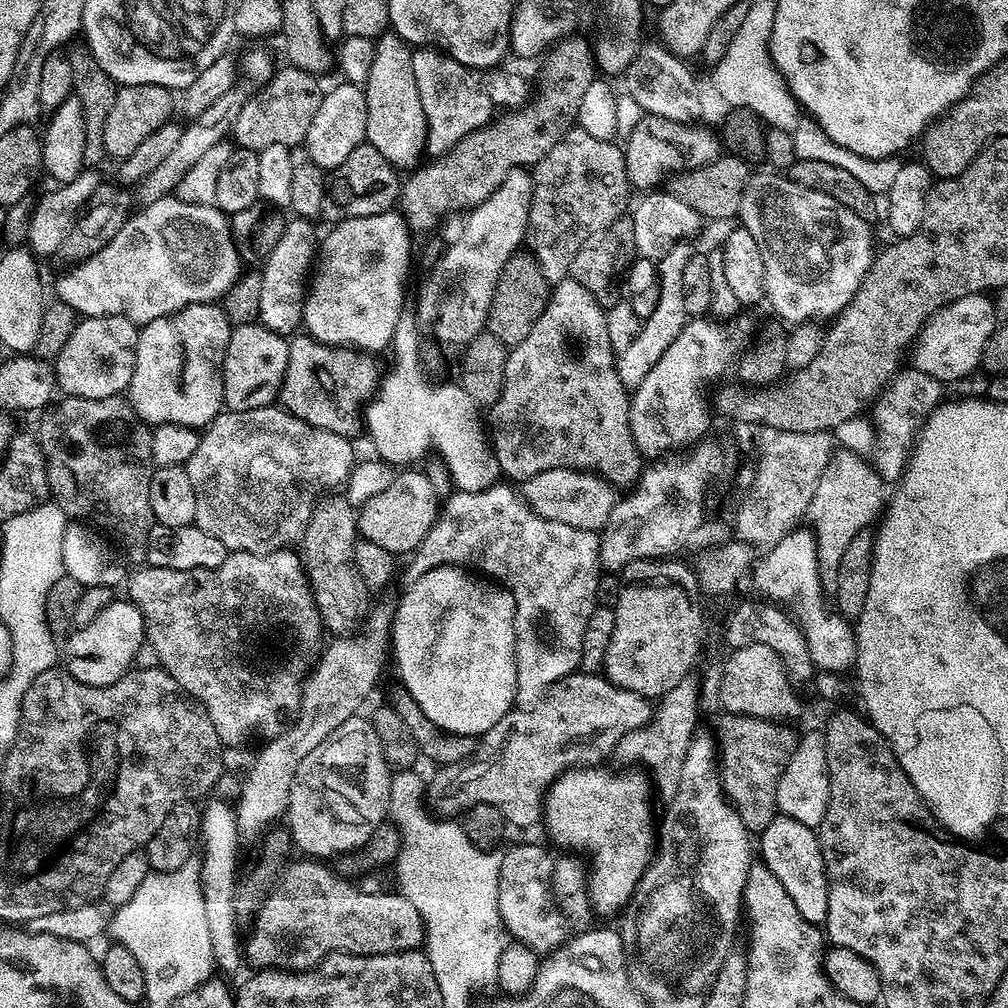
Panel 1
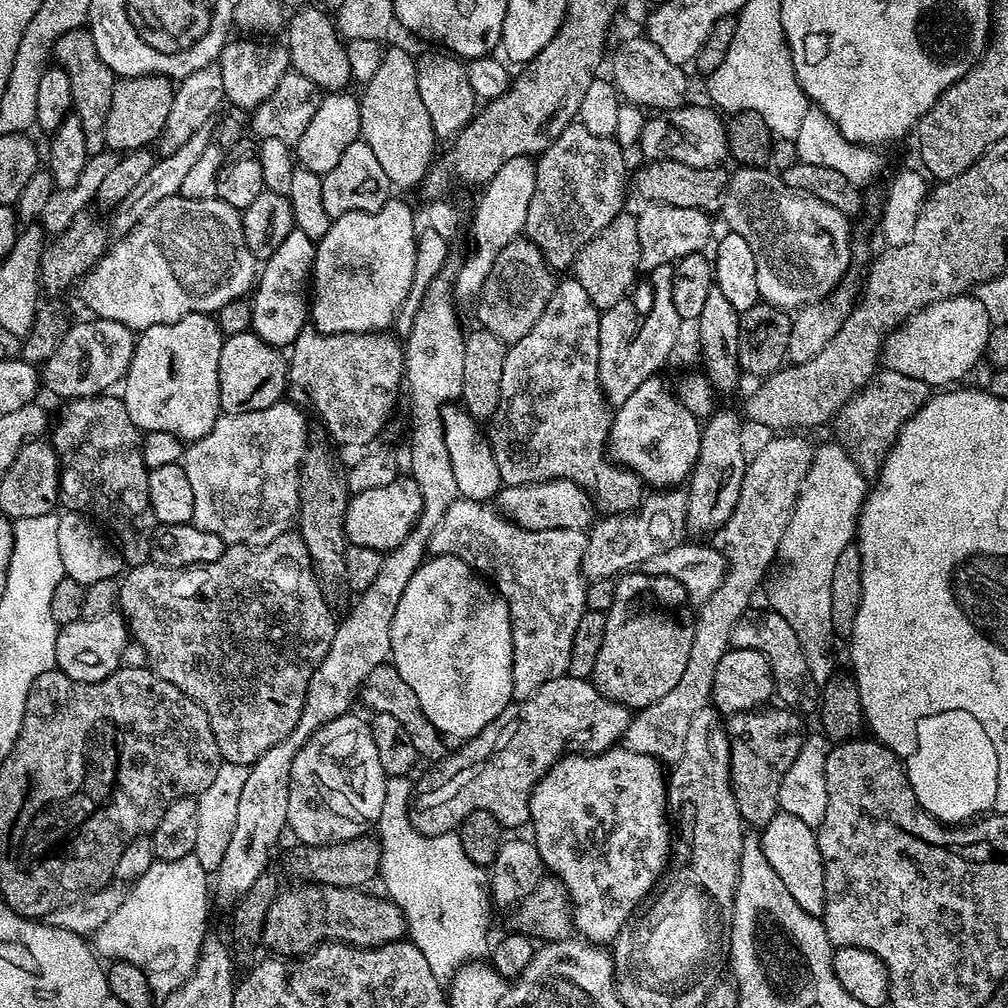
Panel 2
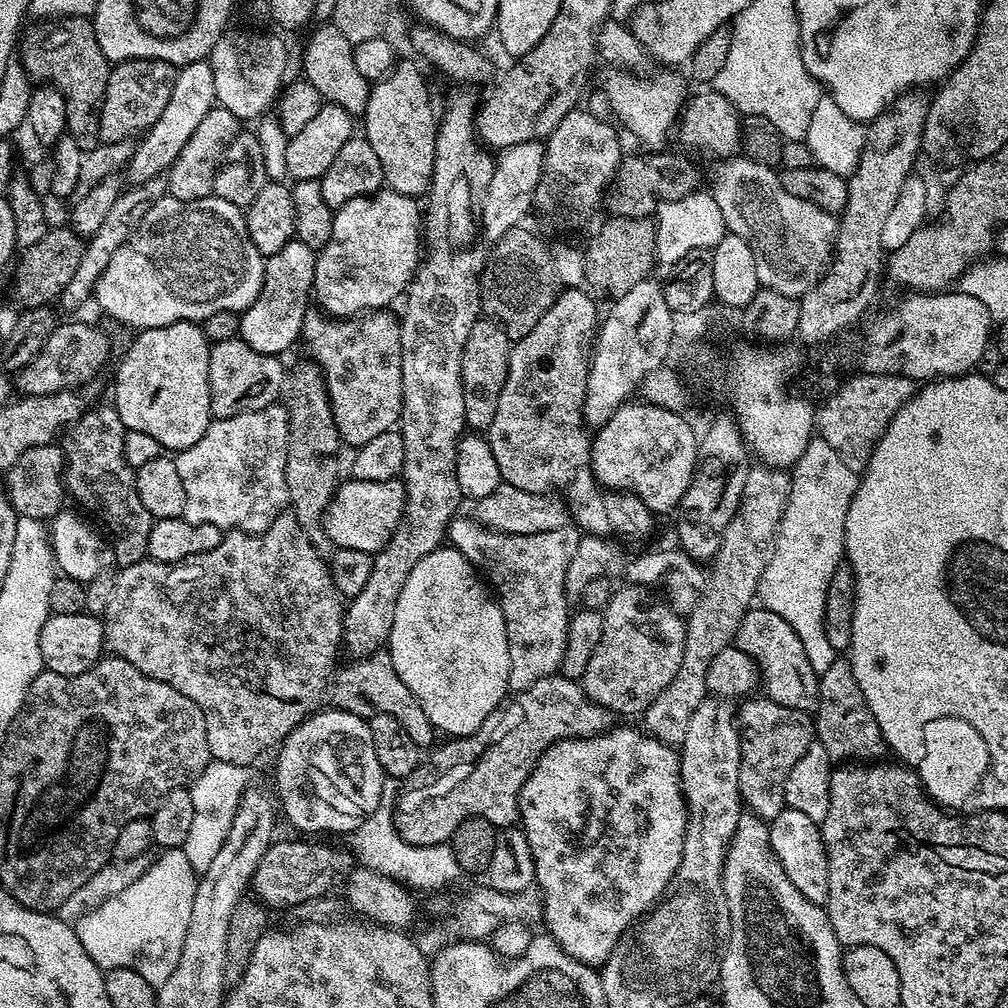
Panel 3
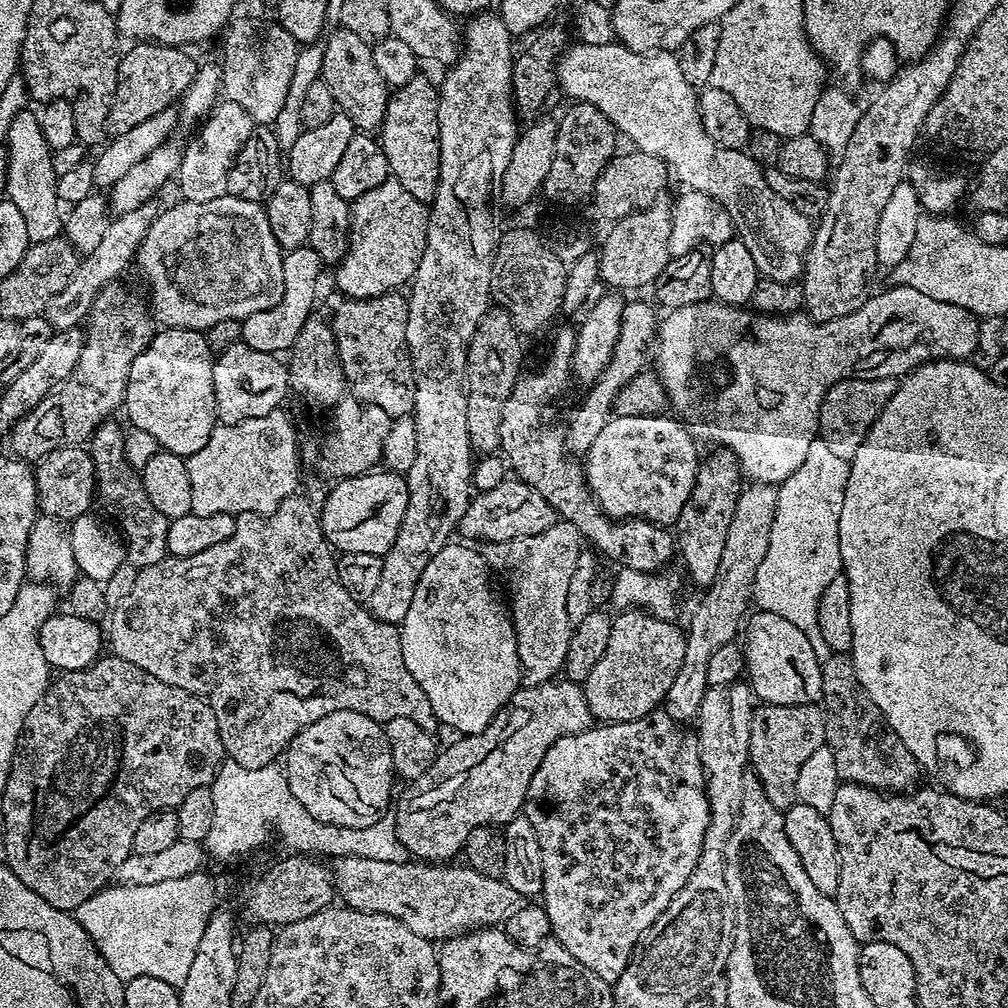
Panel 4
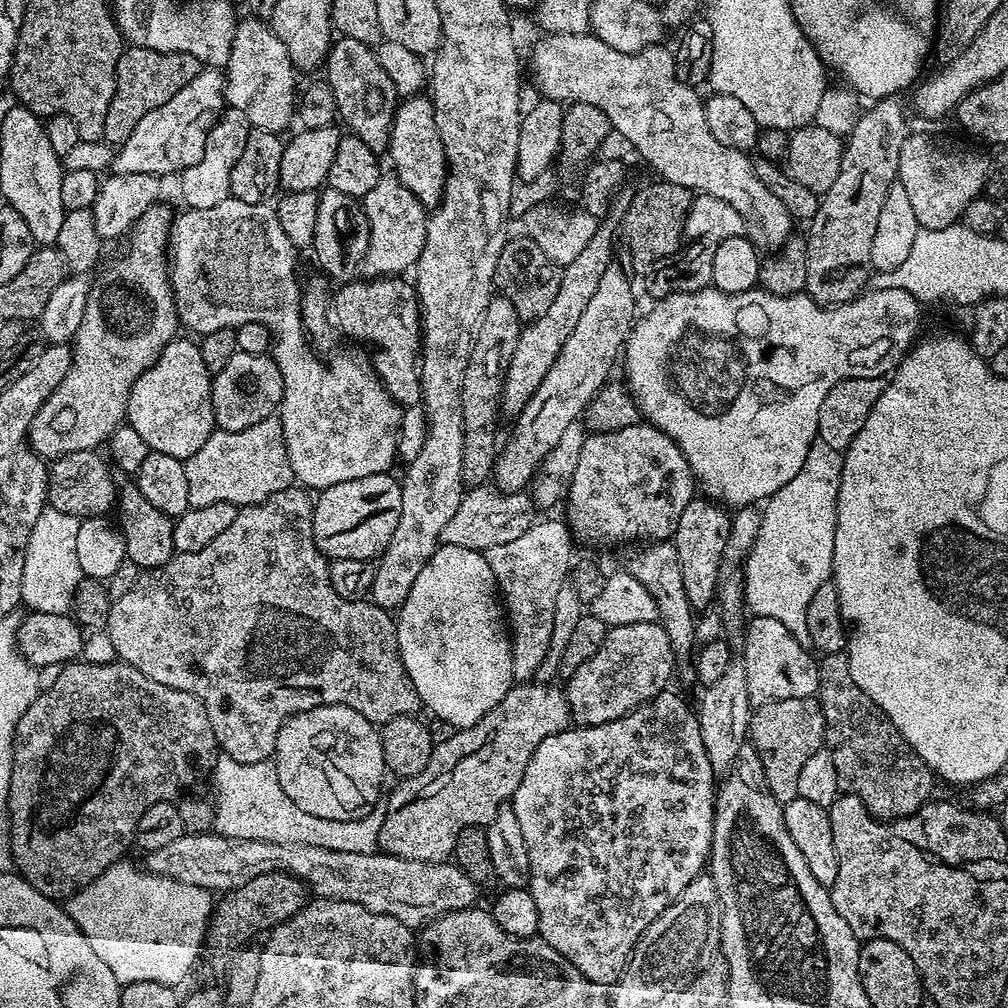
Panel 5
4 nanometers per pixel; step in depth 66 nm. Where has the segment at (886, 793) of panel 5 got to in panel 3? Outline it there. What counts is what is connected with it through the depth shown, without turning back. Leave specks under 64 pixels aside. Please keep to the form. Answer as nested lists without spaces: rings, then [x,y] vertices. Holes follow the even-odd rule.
[[[837,658],[819,675],[819,698],[814,712],[814,734],[817,741],[836,762],[871,761],[886,750],[884,736],[865,702],[861,687],[853,676],[851,663]]]

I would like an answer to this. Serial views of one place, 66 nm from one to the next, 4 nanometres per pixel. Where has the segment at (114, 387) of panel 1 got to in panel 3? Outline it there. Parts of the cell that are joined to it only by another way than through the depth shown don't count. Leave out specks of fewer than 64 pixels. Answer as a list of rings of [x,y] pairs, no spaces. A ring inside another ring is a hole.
[[[61,323],[50,334],[46,346],[34,359],[21,368],[18,373],[18,388],[24,396],[47,396],[54,392],[67,392],[69,390],[83,389],[83,384],[88,384],[104,368],[104,363],[108,360],[108,355],[112,348],[108,345],[108,336],[104,332],[99,332],[92,324],[64,324]]]

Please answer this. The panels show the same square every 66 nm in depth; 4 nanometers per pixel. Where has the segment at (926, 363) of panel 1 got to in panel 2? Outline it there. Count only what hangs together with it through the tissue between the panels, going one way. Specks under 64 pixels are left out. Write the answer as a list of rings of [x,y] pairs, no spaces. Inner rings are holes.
[[[975,295],[951,296],[919,308],[915,314],[884,337],[882,364],[885,369],[906,374],[929,386],[952,386],[984,356],[990,321]]]

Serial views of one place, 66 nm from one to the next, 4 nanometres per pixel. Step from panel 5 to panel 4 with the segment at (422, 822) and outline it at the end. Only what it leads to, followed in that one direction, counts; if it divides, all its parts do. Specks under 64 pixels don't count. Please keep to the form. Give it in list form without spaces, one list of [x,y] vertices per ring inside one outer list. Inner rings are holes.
[[[553,678],[547,680],[545,684],[539,684],[538,686],[530,686],[529,688],[523,686],[517,687],[515,694],[509,698],[508,703],[497,712],[496,717],[494,717],[490,723],[488,723],[480,732],[468,734],[463,738],[460,738],[460,741],[458,741],[457,744],[450,745],[445,752],[443,749],[442,754],[437,755],[436,759],[432,761],[432,767],[429,768],[424,775],[417,778],[417,780],[411,781],[408,789],[406,789],[397,800],[395,797],[394,808],[396,804],[396,813],[393,814],[392,820],[390,819],[390,824],[396,833],[397,842],[403,846],[405,853],[407,853],[409,857],[415,858],[417,861],[451,861],[453,857],[455,857],[452,855],[454,855],[455,852],[457,855],[457,853],[461,851],[462,837],[468,829],[488,825],[503,826],[507,824],[509,820],[513,820],[513,818],[521,811],[522,801],[526,796],[530,773],[535,769],[540,757],[544,755],[544,751],[546,751],[546,749],[548,749],[558,738],[562,738],[563,736],[573,736],[579,732],[585,732],[592,723],[592,715],[584,702],[584,691],[579,683],[573,682],[567,678]]]

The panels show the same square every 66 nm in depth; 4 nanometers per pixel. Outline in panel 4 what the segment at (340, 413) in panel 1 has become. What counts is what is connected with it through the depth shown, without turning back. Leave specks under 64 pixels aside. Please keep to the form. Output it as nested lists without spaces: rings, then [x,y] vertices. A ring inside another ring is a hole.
[[[393,290],[375,296],[369,300],[354,300],[343,294],[336,294],[332,300],[332,316],[330,325],[336,339],[336,354],[340,359],[340,370],[351,395],[355,399],[373,404],[381,408],[387,416],[411,416],[414,406],[414,374],[412,359],[408,357],[406,346],[406,318],[408,317],[408,302],[399,291]]]

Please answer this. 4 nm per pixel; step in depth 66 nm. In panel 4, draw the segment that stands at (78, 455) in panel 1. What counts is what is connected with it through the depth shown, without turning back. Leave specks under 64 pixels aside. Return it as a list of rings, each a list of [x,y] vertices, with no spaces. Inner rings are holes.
[[[105,422],[101,424],[90,441],[90,455],[96,467],[96,494],[101,501],[104,499],[104,504],[112,511],[113,518],[124,527],[122,540],[126,545],[127,563],[131,564],[136,570],[149,568],[166,558],[168,553],[166,534],[168,533],[169,519],[162,514],[158,514],[158,510],[154,510],[154,506],[150,506],[150,498],[146,498],[139,475],[126,462],[126,456],[124,454],[125,429],[123,427],[119,428],[118,425],[112,423]]]

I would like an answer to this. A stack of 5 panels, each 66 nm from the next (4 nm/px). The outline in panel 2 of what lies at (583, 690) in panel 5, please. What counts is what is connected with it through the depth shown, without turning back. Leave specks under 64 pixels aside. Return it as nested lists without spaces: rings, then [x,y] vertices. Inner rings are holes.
[[[632,570],[627,574],[621,575],[615,583],[616,589],[614,590],[613,605],[610,606],[606,613],[606,630],[602,634],[602,650],[598,650],[598,662],[594,662],[594,670],[592,671],[590,679],[592,683],[596,685],[598,691],[606,698],[626,705],[629,710],[644,709],[658,702],[660,698],[665,697],[665,695],[677,685],[678,678],[684,673],[686,662],[689,661],[690,646],[693,645],[695,630],[694,612],[688,605],[686,590],[682,590],[682,586],[678,581],[669,576],[651,576],[650,574],[646,574],[643,570]]]

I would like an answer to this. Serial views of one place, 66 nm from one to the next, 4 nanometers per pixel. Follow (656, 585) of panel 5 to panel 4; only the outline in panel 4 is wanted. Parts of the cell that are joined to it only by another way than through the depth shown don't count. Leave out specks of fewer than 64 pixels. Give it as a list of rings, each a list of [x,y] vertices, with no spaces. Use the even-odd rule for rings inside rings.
[[[571,327],[558,329],[548,348],[544,365],[533,372],[525,371],[517,380],[502,409],[502,422],[498,426],[499,451],[507,467],[516,471],[513,472],[515,479],[538,490],[538,494],[550,502],[557,517],[573,524],[601,557],[604,555],[606,559],[613,560],[616,566],[630,570],[654,572],[663,569],[667,565],[664,563],[674,556],[673,533],[667,527],[651,524],[649,520],[609,520],[588,488],[581,461],[573,458],[564,445],[565,429],[561,425],[544,424],[548,416],[548,403],[570,381],[575,341],[576,333]]]

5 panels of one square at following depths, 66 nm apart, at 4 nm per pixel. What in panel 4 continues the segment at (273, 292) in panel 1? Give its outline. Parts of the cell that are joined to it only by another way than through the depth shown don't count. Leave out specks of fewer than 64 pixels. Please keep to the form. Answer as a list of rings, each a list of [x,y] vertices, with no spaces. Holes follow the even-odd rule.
[[[304,245],[289,249],[283,260],[283,284],[277,303],[272,305],[262,316],[250,316],[241,321],[241,343],[250,346],[252,350],[272,355],[289,351],[293,342],[297,340],[302,326],[313,313],[314,298],[316,296],[316,281],[320,278],[320,268],[323,269],[323,261],[318,253]]]

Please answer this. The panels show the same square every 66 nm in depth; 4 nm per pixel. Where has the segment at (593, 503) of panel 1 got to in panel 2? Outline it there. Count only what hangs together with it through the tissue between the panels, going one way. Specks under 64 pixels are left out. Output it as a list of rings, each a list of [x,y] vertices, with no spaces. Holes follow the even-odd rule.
[[[547,480],[537,484],[504,486],[496,493],[494,504],[509,522],[526,530],[554,530],[555,528],[587,529],[594,520],[592,498],[582,486],[569,480]]]

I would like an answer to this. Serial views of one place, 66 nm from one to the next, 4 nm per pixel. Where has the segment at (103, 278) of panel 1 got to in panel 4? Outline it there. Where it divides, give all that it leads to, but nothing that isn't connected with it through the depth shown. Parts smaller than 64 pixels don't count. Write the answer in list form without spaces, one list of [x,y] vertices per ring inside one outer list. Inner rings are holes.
[[[227,194],[210,202],[181,199],[179,203],[157,215],[136,251],[135,267],[140,267],[152,291],[150,311],[155,323],[164,328],[207,330],[214,322],[259,317],[276,304],[283,284],[285,253],[270,230],[267,211],[260,204]]]

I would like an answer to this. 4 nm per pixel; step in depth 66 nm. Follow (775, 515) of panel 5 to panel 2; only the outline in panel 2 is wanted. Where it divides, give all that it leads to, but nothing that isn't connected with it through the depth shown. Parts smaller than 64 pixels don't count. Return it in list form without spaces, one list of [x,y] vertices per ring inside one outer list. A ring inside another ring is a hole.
[[[839,442],[824,444],[817,447],[812,454],[810,470],[806,478],[800,483],[800,493],[794,506],[794,514],[790,514],[790,522],[782,534],[779,563],[784,563],[780,569],[775,569],[774,575],[767,581],[768,604],[771,611],[777,612],[786,623],[791,626],[799,644],[803,648],[803,656],[806,658],[807,672],[811,680],[818,688],[824,687],[834,675],[834,660],[828,655],[830,638],[833,639],[832,619],[830,618],[830,577],[834,575],[834,565],[852,543],[856,534],[856,520],[868,496],[870,484],[859,472],[847,450]]]

